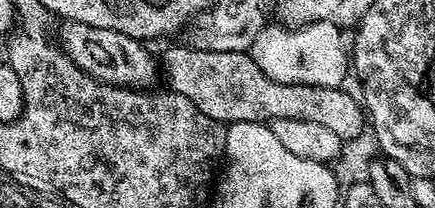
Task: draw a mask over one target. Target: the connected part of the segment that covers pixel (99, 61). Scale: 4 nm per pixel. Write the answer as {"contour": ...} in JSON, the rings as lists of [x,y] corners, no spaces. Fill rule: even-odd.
{"contour":[[[65,21],[58,30],[58,41],[64,51],[83,71],[100,82],[112,86],[123,86],[129,89],[149,89],[160,72],[149,50],[139,39],[126,36],[125,33],[113,32],[110,29],[90,28],[81,22]]]}

